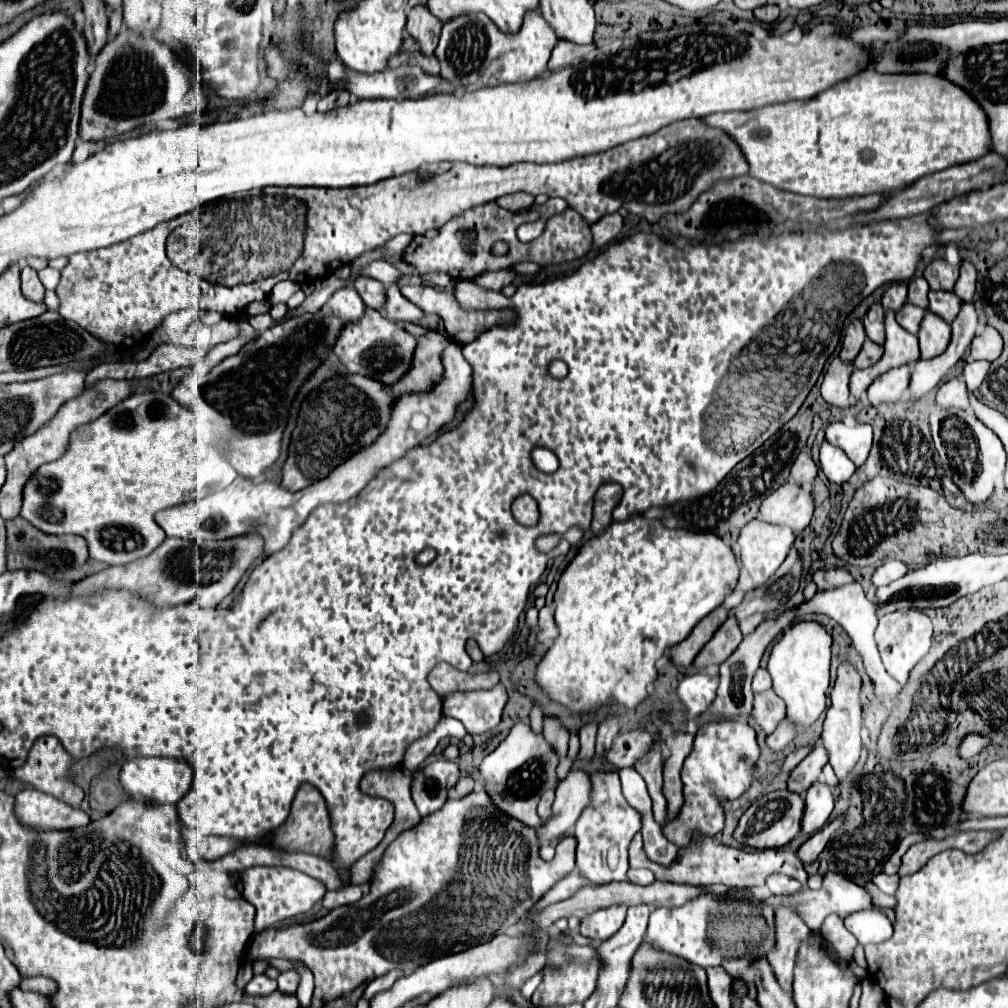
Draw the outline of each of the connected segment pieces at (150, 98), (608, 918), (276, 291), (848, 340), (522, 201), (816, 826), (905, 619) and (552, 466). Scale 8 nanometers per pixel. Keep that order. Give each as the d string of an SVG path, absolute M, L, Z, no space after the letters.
M122 28L94 62L94 72L82 100L80 122L84 124L80 126L80 136L84 140L106 140L142 126L154 126L162 120L176 120L186 114L180 110L184 96L186 104L206 104L206 92L198 76L178 62L170 48Z
M626 906L602 908L602 910L582 918L580 934L586 938L592 938L592 940L598 940L598 942L608 940L622 928L624 916L626 916Z
M282 280L282 282L278 282L272 288L272 292L270 292L270 304L274 305L287 302L288 298L300 289L301 285L299 283L292 280Z
M854 318L854 320L850 322L850 326L846 328L844 342L842 342L842 350L840 350L840 358L842 358L842 360L854 360L856 354L860 352L864 340L866 340L866 334L864 334L862 320Z
M516 192L516 194L508 194L496 200L498 206L510 210L510 212L520 212L520 210L528 210L534 204L534 198L530 194L524 192Z
M814 782L806 792L806 810L802 818L802 832L810 834L820 830L834 808L832 788L824 782Z
M920 610L890 612L880 620L880 624L876 628L876 642L878 642L878 650L880 650L882 662L886 666L886 672L892 678L896 678L900 684L906 684L912 668L928 654L928 650L932 646L932 622Z
M538 446L538 448L532 450L532 462L534 462L534 466L536 466L538 470L542 470L542 472L546 472L546 474L556 472L558 466L560 466L556 454L552 454L548 448L542 448L542 446Z

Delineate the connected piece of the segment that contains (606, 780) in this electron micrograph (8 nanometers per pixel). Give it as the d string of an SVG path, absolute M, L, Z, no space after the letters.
M596 772L592 774L592 794L590 794L590 804L584 808L584 812L580 814L578 822L576 822L576 830L574 830L574 838L578 842L576 846L576 866L580 876L586 882L592 884L604 884L604 880L608 882L630 882L628 880L628 844L632 842L634 834L640 830L640 814L624 800L622 790L620 790L620 780L616 772Z

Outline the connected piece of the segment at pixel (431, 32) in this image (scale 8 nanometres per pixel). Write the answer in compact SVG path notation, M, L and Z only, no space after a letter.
M416 6L408 12L406 34L420 44L420 52L424 56L434 54L434 48L440 38L440 30L442 30L442 24L430 14L426 6Z

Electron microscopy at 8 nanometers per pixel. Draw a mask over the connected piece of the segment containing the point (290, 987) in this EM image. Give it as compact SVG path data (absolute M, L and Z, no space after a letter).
M292 970L280 972L280 976L278 976L278 990L286 992L286 994L294 994L296 988L298 988L298 974L292 972Z

